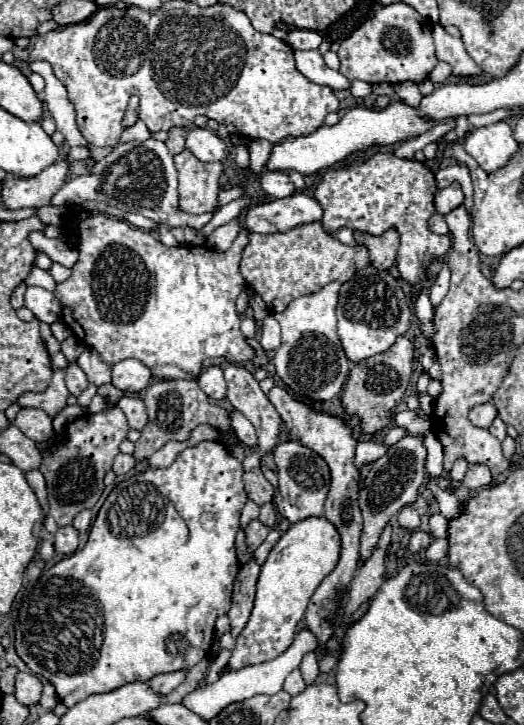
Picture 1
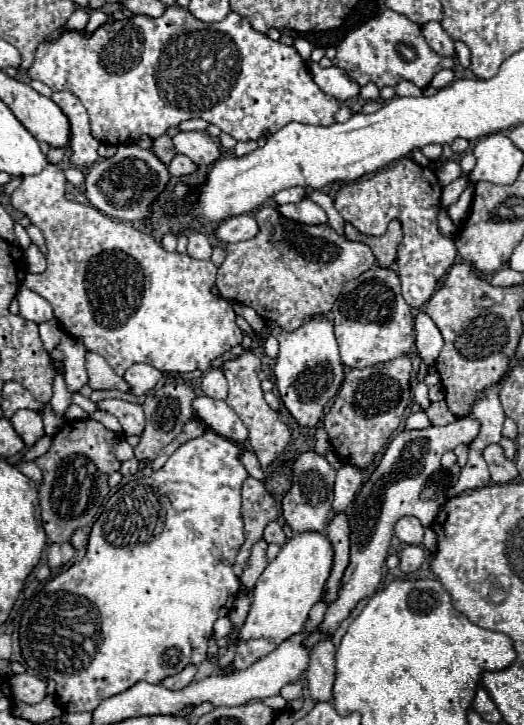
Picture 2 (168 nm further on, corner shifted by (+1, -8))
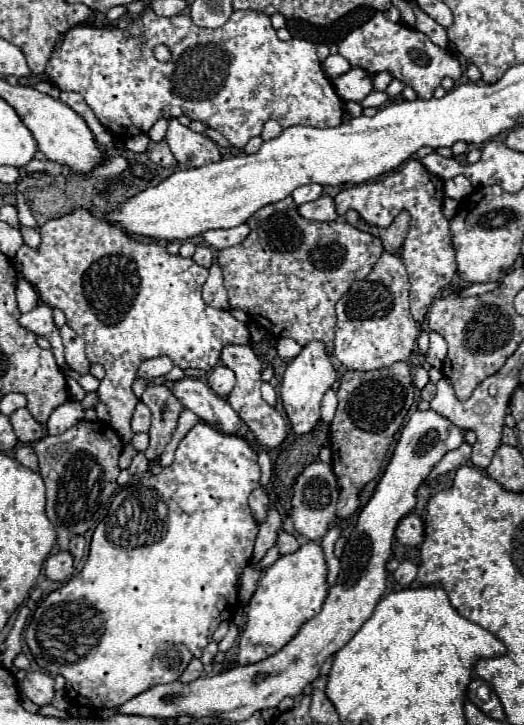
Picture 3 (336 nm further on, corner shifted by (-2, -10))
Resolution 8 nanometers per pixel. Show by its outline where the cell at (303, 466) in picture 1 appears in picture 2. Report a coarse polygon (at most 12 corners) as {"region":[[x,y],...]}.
{"region":[[308,450],[292,462],[282,514],[294,532],[324,532],[336,472]]}

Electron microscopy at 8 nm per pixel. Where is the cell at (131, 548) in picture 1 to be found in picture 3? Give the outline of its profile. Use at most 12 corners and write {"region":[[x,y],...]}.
{"region":[[199,422],[25,642],[77,706],[175,682],[237,612],[257,452]]}

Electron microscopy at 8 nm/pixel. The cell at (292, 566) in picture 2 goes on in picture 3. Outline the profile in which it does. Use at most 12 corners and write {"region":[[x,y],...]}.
{"region":[[317,542],[279,556],[249,600],[237,662],[281,650],[321,610]]}

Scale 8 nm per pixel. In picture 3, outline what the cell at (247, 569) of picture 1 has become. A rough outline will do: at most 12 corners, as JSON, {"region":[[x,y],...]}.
{"region":[[271,504],[259,526],[253,560],[275,544],[281,516]]}

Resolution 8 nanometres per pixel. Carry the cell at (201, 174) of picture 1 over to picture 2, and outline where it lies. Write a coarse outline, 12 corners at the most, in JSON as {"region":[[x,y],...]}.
{"region":[[176,154],[168,164],[176,178],[196,172],[196,164],[188,156]]}

